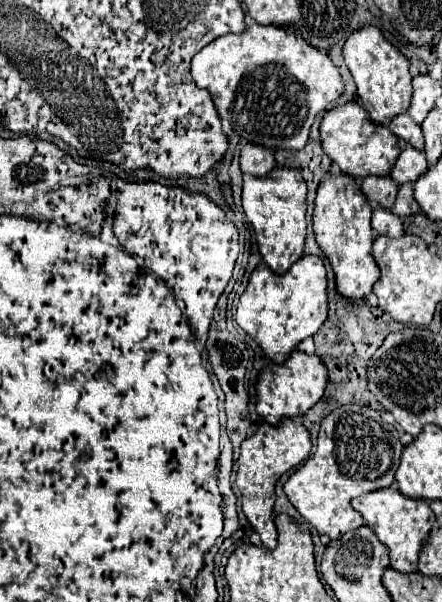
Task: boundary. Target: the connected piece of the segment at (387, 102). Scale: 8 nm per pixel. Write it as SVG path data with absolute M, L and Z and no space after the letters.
M373 25L359 27L345 41L343 57L345 57L345 65L349 67L349 71L355 79L359 99L375 123L385 123L387 119L403 113L409 107L409 103L411 103L409 61L395 45L391 45L385 39L381 29L377 29Z

